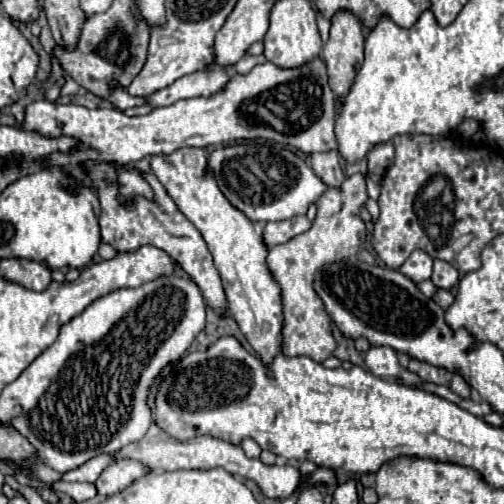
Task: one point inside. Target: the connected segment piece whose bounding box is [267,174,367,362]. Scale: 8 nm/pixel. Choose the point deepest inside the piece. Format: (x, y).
(338, 232)

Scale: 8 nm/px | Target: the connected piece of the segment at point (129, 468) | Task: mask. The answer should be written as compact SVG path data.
M117 460L109 464L101 476L95 480L97 494L101 496L113 496L127 488L133 480L141 478L147 472L147 468L135 460Z

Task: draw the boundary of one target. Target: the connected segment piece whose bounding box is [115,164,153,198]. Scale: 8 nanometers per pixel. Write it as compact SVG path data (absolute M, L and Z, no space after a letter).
M115 164L119 168L119 184L121 184L121 198L129 198L129 196L145 196L145 198L153 198L153 192L149 188L149 184L141 178L139 170L123 170L119 164Z

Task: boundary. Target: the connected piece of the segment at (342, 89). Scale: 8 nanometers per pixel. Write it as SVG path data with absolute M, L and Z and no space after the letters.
M337 12L333 18L331 18L331 36L329 40L323 44L323 60L327 64L327 72L329 72L329 84L333 88L333 92L337 96L343 96L347 94L351 82L353 82L353 76L357 72L357 68L363 64L363 32L361 32L361 24L359 20L355 18L353 12Z

